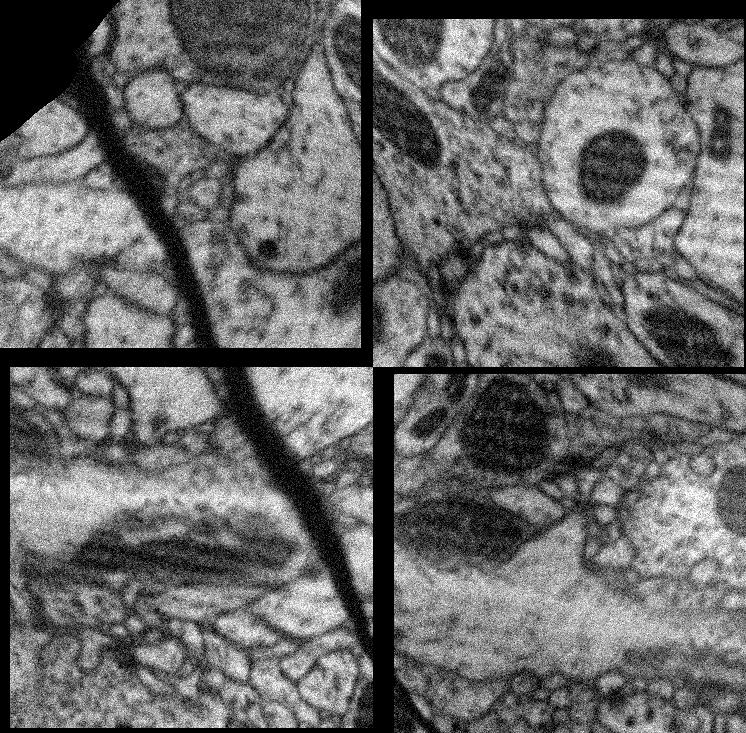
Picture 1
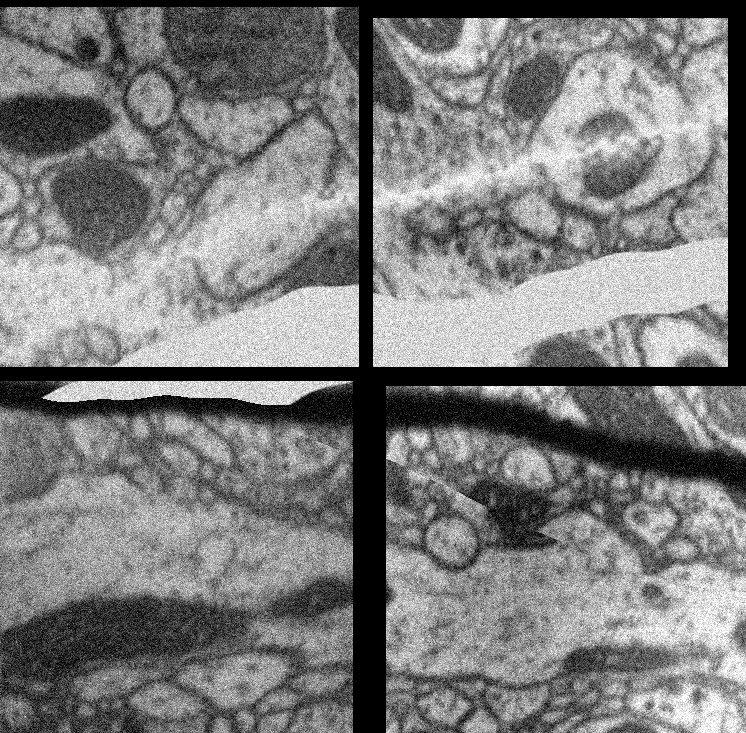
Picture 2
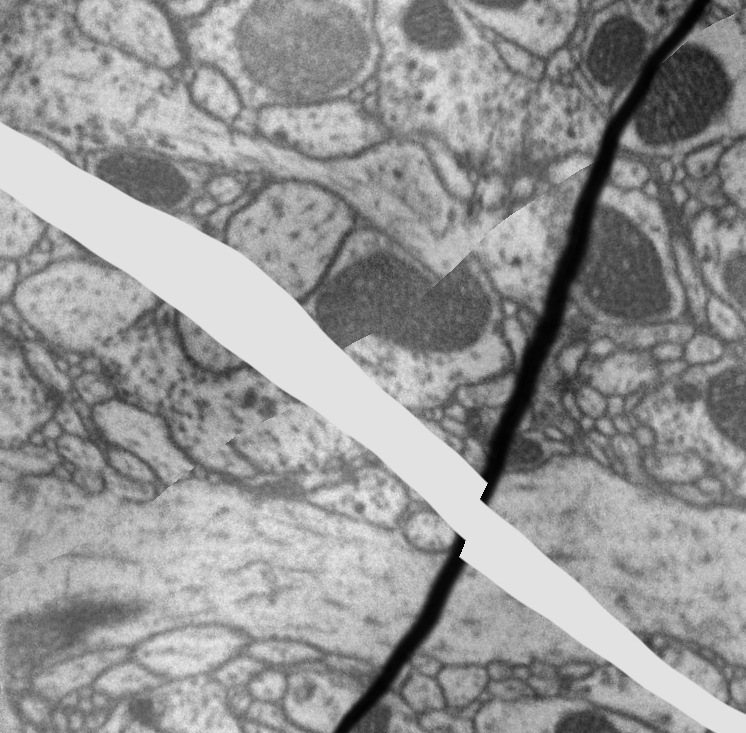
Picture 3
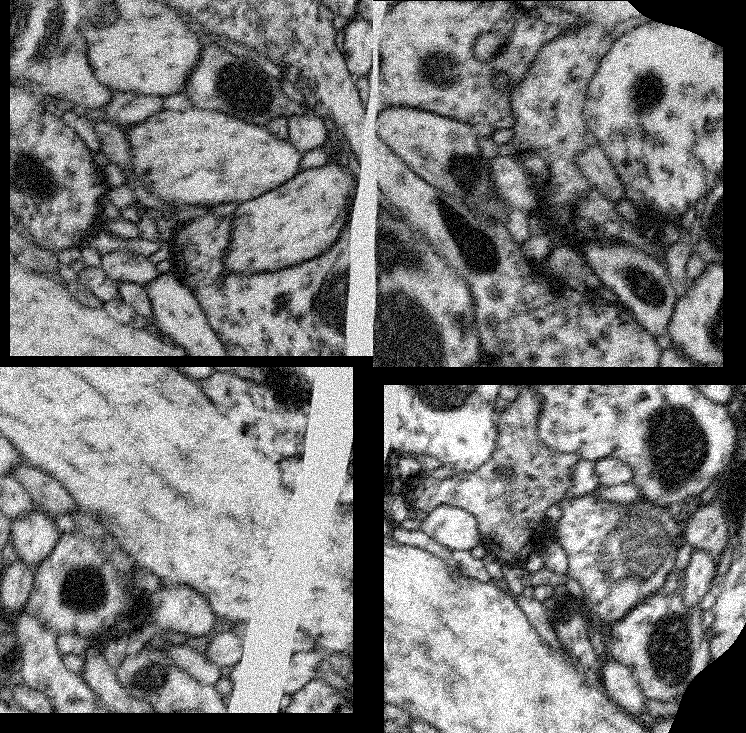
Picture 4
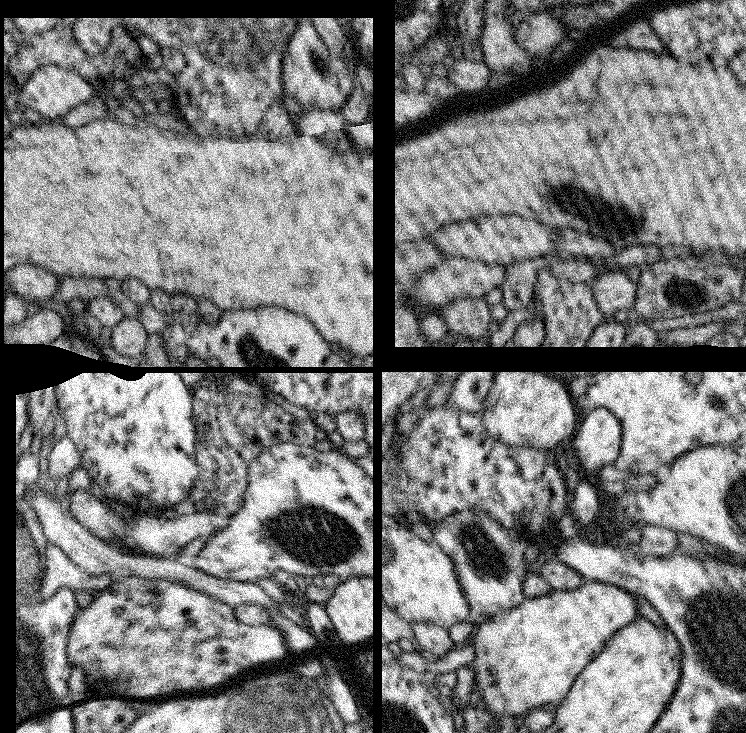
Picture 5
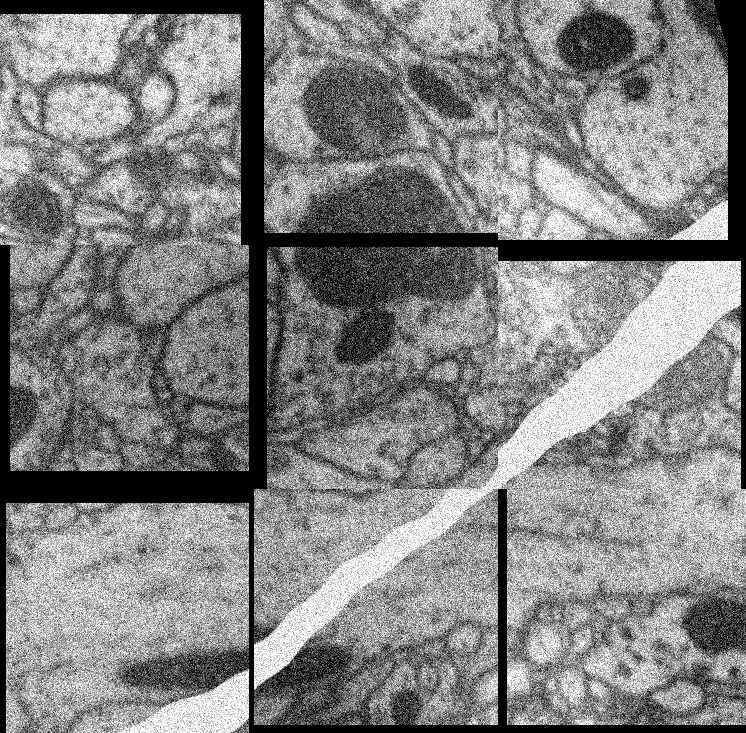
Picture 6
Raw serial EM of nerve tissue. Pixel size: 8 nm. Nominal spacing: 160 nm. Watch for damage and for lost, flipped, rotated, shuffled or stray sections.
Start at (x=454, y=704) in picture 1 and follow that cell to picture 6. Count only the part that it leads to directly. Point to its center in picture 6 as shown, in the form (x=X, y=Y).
(x=574, y=687)

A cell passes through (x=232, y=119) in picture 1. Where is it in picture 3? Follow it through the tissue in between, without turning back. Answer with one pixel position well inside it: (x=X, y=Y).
(x=306, y=127)

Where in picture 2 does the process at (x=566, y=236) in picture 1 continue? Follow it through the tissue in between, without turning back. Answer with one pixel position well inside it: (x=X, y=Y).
(x=580, y=232)

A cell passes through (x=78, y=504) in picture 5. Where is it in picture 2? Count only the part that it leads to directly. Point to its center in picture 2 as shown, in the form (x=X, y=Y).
(x=537, y=214)

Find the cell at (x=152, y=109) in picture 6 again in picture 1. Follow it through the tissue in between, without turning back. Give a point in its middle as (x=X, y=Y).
(x=154, y=98)

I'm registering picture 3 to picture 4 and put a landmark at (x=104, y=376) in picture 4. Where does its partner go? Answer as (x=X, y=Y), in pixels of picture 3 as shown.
(x=216, y=527)

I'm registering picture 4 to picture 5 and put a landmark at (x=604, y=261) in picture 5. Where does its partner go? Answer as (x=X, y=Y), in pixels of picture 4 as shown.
(x=23, y=498)

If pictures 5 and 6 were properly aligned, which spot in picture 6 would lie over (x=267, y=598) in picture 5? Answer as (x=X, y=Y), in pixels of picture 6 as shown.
(x=536, y=132)

